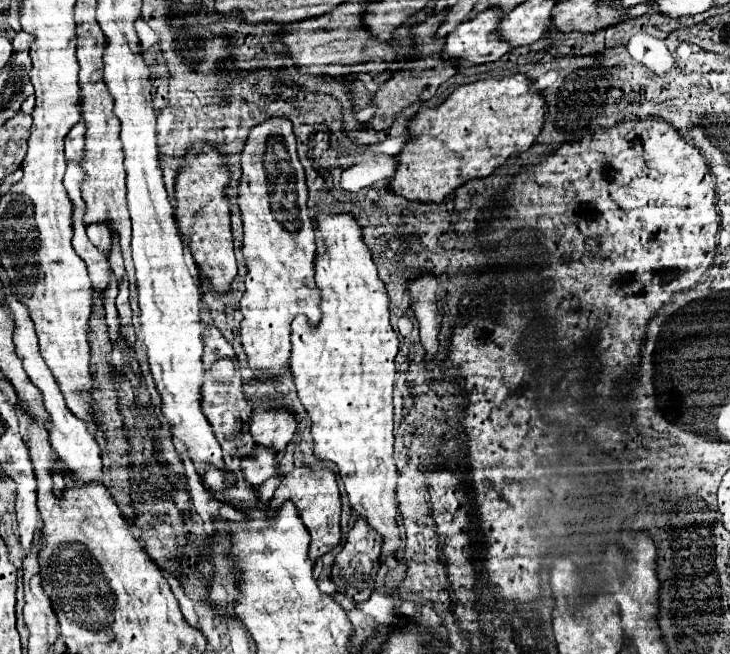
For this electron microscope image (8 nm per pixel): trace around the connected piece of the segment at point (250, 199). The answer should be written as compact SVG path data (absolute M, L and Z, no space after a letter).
M273 117L263 125L251 129L247 145L241 153L241 169L243 183L239 183L239 209L243 217L243 257L247 259L247 279L245 279L245 295L241 299L241 345L247 355L249 367L261 381L277 379L289 369L291 355L291 321L297 315L305 315L309 323L319 323L319 289L315 285L313 273L313 257L315 257L315 229L309 217L307 207L307 185L305 173L297 157L295 135L291 131L291 123L287 119Z

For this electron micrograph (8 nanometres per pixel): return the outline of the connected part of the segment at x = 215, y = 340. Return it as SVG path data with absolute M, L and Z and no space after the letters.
M205 325L203 343L205 343L205 353L203 353L205 367L211 367L221 357L229 357L229 359L235 357L233 347L223 339L223 335L213 325Z

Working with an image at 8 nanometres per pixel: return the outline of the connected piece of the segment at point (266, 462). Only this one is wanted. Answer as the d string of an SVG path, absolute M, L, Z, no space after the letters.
M255 447L253 455L247 455L241 461L241 471L245 475L245 481L251 485L261 485L263 481L267 481L269 477L277 475L277 467L275 467L275 459L277 455L267 447Z

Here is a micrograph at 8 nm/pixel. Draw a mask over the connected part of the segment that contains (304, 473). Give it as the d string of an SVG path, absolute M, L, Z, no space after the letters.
M299 467L281 477L279 487L275 489L273 499L269 501L269 517L273 517L285 501L291 501L297 507L297 513L305 525L305 529L311 535L311 547L309 547L309 559L317 561L327 551L331 551L341 541L341 529L339 529L339 515L341 515L341 497L337 489L335 473L329 469L309 469Z

